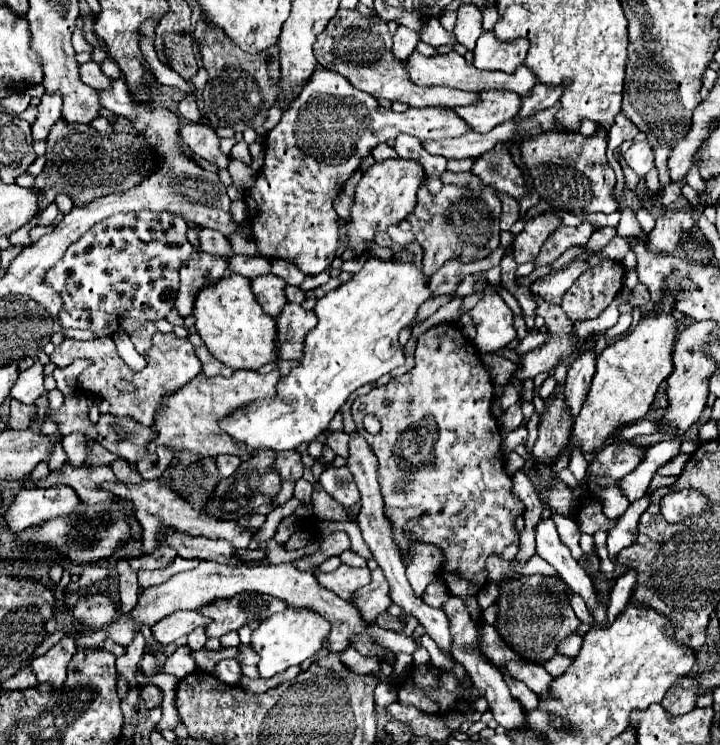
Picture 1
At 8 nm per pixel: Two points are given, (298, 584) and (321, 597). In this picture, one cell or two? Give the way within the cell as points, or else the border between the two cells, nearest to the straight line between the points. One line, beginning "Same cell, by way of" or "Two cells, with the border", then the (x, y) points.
Same cell, by way of (308, 590)

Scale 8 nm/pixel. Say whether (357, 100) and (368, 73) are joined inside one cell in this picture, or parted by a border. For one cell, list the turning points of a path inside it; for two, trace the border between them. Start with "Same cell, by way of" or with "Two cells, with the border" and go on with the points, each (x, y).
Two cells, with the border (318, 66), (334, 70), (334, 72), (347, 78), (347, 81), (355, 89), (367, 92), (377, 99)

